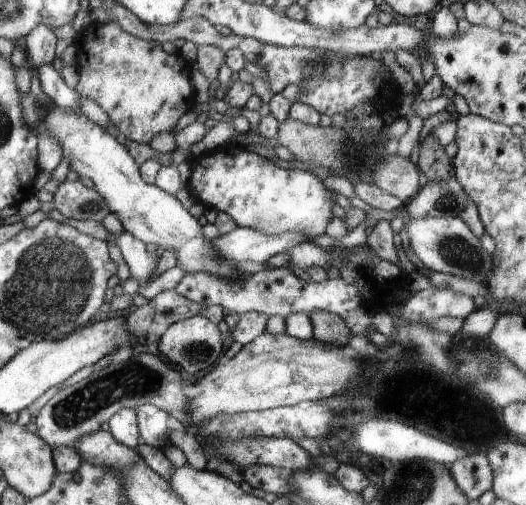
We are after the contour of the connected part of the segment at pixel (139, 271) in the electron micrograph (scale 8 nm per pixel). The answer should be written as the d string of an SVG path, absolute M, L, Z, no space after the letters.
M126 231L119 234L119 236L113 236L113 234L107 232L106 240L111 239L117 239L116 246L121 251L131 276L137 278L140 282L146 282L147 278L155 272L155 267L160 260L157 255L151 254L141 240Z

